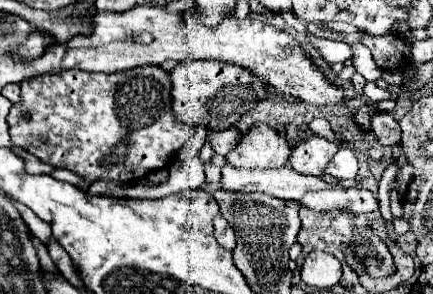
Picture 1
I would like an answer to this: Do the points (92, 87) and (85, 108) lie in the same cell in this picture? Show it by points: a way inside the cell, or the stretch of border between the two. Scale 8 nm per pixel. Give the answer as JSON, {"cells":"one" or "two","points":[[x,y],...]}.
{"cells":"one","points":[[85,104]]}

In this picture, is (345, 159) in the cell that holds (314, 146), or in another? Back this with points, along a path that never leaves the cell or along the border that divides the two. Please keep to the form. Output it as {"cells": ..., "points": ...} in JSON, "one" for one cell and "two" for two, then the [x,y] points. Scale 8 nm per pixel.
{"cells":"two","points":[[326,175],[326,167],[329,164],[331,164],[332,158],[336,155],[336,152],[338,152],[338,150],[341,147]]}

